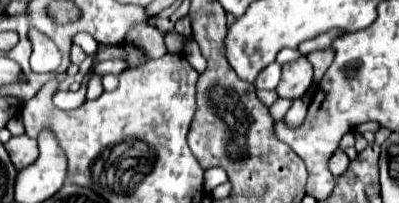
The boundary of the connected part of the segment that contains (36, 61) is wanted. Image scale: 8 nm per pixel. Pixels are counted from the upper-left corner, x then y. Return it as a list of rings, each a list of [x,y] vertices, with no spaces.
[[[31,28],[29,31],[33,51],[30,57],[31,69],[35,72],[54,71],[61,63],[61,54],[46,35]]]

